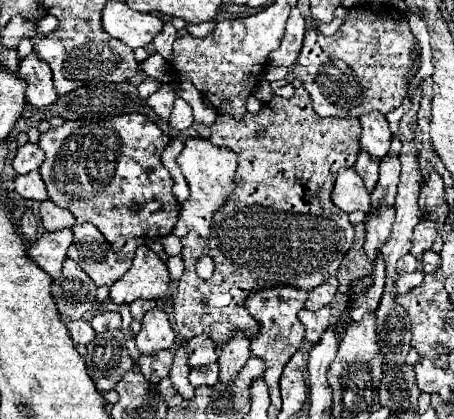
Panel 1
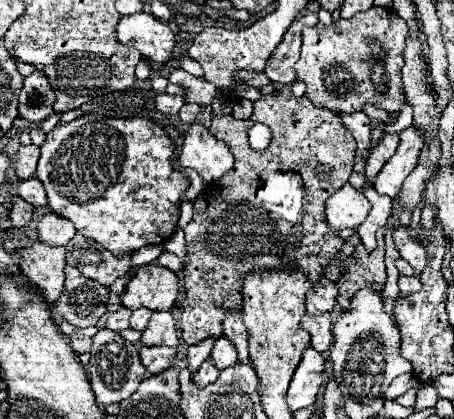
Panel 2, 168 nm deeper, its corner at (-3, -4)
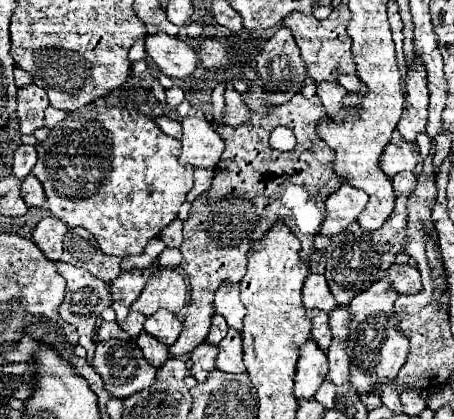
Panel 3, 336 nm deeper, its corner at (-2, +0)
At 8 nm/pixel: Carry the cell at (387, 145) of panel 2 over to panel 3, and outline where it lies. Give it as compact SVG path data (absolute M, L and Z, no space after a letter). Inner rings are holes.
M395 130L389 146L385 148L385 152L381 156L381 168L391 178L391 176L395 176L397 172L403 172L403 170L413 172L419 158L421 156L419 156L417 144L403 140L403 136Z

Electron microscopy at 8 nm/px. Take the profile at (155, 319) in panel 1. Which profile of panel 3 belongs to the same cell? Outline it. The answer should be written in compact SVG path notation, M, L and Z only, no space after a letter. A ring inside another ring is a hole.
M157 310L145 322L145 332L155 336L165 346L171 346L179 338L181 330L183 330L183 322L175 314L171 314L167 310Z

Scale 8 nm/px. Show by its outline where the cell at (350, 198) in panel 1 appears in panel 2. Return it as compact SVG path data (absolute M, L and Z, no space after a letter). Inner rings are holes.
M348 182L326 200L326 218L334 230L360 226L368 212L370 204L366 196L352 188L352 184Z

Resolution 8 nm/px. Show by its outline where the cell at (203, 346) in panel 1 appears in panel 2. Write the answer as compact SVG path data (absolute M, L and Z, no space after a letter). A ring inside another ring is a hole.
M224 336L218 338L218 340L214 342L214 348L212 348L210 360L214 360L214 364L216 364L218 370L224 370L224 368L236 364L236 358L238 358L238 354L236 354L234 344L228 342Z

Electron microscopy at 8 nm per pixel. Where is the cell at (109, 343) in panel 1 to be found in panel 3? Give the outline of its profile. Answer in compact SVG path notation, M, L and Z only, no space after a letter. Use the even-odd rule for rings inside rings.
M107 340L107 342L97 342L95 348L95 358L93 358L93 368L99 372L99 376L105 382L105 388L115 396L115 398L127 398L143 388L149 388L155 382L157 368L151 366L145 358L141 348L133 340Z

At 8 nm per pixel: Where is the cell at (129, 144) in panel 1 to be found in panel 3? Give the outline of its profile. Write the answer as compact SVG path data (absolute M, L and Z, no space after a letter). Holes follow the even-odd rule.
M87 104L67 114L67 118L37 146L39 160L33 174L43 184L47 208L55 218L69 228L81 226L89 230L103 254L123 258L141 254L145 244L177 218L179 206L193 188L193 166L179 164L179 152L181 142L163 134L151 118L125 108Z

